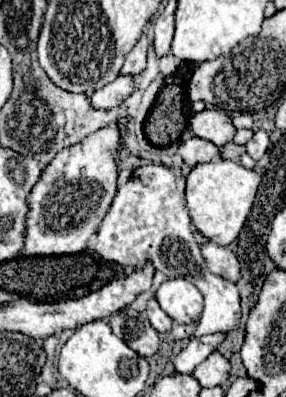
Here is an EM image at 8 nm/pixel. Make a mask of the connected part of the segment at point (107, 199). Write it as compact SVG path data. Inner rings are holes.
M111 123L83 139L83 143L75 143L75 147L65 147L55 155L55 159L41 171L39 181L31 189L31 195L27 197L27 235L23 255L27 257L51 257L51 255L73 255L81 253L87 249L89 239L97 233L103 217L107 215L111 201L117 191L117 173L119 173L119 163L117 155L121 149L121 125Z

